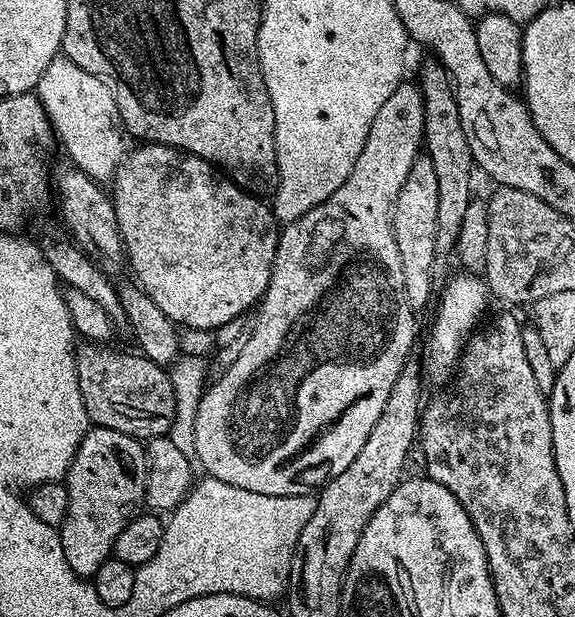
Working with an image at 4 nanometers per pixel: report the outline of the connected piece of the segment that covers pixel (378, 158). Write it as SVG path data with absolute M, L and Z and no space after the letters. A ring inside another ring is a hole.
M403 81L383 101L379 113L375 113L375 121L371 125L371 133L367 133L367 141L363 145L363 153L355 161L355 169L315 209L303 213L303 217L294 219L284 224L277 241L277 256L273 262L271 281L267 285L265 294L256 308L257 320L253 323L253 332L248 332L247 338L240 344L237 356L233 364L218 377L210 382L205 388L203 397L199 401L199 409L195 413L195 453L196 462L206 476L219 481L227 481L227 485L239 485L239 489L251 489L251 493L267 493L268 495L313 495L318 489L326 487L332 479L359 454L359 449L371 433L375 421L379 421L379 413L383 413L383 405L387 397L391 397L391 388L395 381L399 381L399 373L403 365L411 357L409 351L413 347L413 341L417 337L417 323L413 320L414 308L409 306L405 296L403 285L403 261L399 257L399 245L395 245L395 233L393 232L393 205L403 189L403 181L407 181L407 173L411 173L411 165L422 154L423 140L425 137L425 122L423 121L423 97L416 82ZM333 423L334 447L309 447L309 442L320 433L324 427Z

